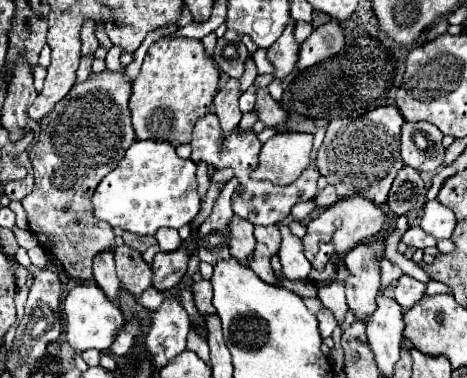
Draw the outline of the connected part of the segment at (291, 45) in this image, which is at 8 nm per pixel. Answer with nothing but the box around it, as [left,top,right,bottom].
[266,18,300,78]

